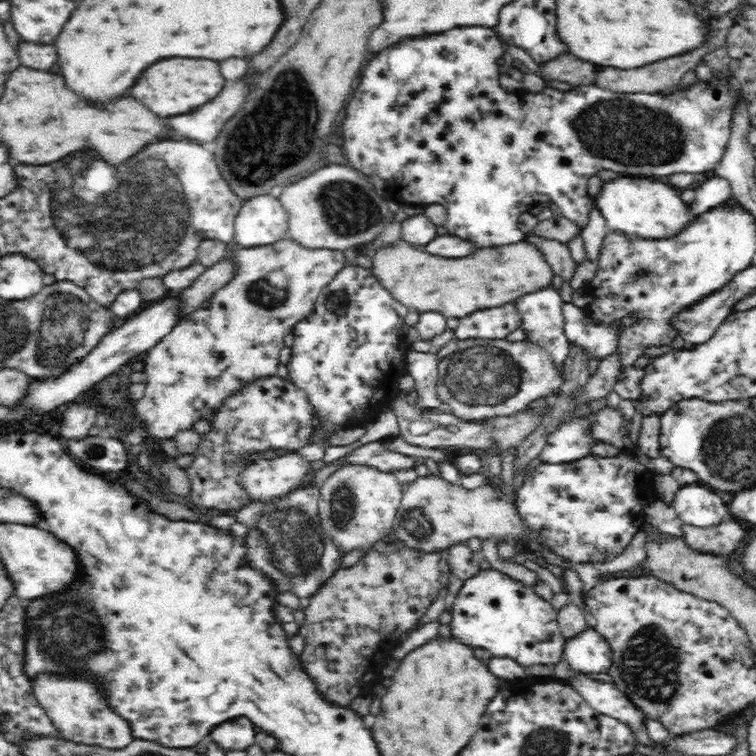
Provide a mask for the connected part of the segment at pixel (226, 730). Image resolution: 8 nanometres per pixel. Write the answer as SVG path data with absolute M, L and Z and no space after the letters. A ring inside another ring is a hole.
M238 716L234 720L228 720L220 726L216 726L209 735L208 740L213 740L224 751L245 750L254 744L256 738L256 726L250 718Z

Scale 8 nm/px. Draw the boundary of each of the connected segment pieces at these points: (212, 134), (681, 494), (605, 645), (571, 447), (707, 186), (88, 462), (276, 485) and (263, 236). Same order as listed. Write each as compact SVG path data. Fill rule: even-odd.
M234 82L232 86L226 86L220 96L216 96L212 102L200 106L198 110L182 116L166 118L166 126L172 136L176 138L192 138L200 142L214 140L224 124L224 118L232 116L238 108L238 104L248 94L248 84Z
M701 483L681 486L671 506L682 523L699 527L716 526L728 514L720 496Z
M592 627L570 638L565 643L563 654L572 670L583 673L608 673L613 666L610 643Z
M591 416L572 417L548 435L546 446L541 450L540 461L546 463L572 462L588 456L596 438L592 435Z
M718 175L702 178L693 187L695 198L690 209L695 217L725 204L732 195L730 181Z
M107 435L92 436L80 440L65 440L72 458L80 458L84 466L103 475L116 475L129 469L127 445L123 438Z
M297 452L274 458L274 460L258 460L244 466L240 471L237 483L245 491L249 502L270 502L282 498L304 482L307 475L312 472L312 462L300 458Z
M274 196L243 201L235 221L234 242L240 248L270 245L287 239L289 216Z

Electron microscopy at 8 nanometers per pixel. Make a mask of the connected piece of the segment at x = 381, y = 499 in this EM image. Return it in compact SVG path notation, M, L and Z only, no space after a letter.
M371 466L340 467L330 473L319 488L317 503L321 530L344 555L352 550L368 551L390 534L400 501L400 482L394 473Z

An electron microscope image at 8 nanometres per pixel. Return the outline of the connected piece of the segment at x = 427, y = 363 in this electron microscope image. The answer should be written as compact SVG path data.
M408 349L405 365L415 380L416 405L423 410L438 408L443 402L438 397L439 360L436 353Z

